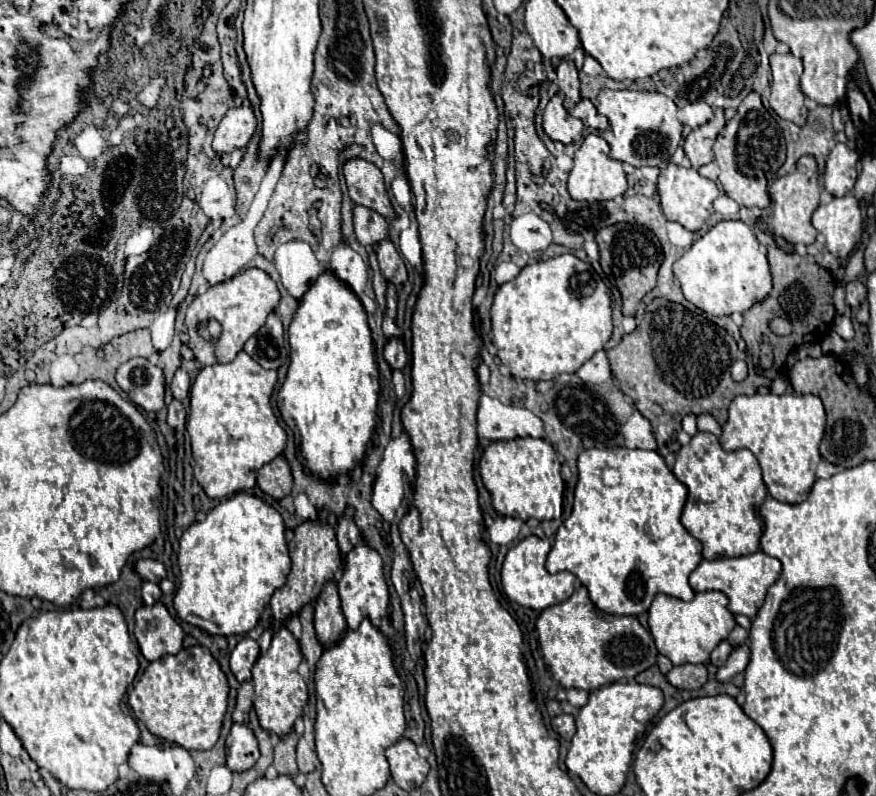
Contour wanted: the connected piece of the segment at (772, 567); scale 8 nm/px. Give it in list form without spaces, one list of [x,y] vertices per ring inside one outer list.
[[[763,551],[743,555],[743,557],[731,557],[731,559],[715,559],[707,561],[703,559],[697,569],[689,577],[689,585],[695,591],[721,591],[729,599],[729,609],[733,613],[741,613],[747,617],[755,617],[757,611],[763,607],[767,589],[775,583],[775,579],[781,573],[781,563],[775,557],[765,555]]]

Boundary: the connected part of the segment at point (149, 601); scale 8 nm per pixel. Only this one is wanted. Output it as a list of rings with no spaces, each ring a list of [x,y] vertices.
[[[145,581],[143,587],[141,587],[141,595],[143,595],[143,601],[145,605],[153,605],[159,601],[161,597],[161,589],[157,583],[151,583],[151,581]]]

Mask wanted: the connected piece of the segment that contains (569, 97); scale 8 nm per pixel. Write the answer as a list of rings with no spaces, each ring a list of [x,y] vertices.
[[[563,59],[555,71],[557,71],[557,85],[565,93],[565,109],[571,111],[573,105],[577,105],[577,101],[581,99],[581,95],[579,95],[579,87],[581,87],[579,71],[577,71],[575,63],[569,59]]]

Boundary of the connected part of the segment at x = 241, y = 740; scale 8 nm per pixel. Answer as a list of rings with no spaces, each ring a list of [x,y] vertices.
[[[233,723],[231,733],[227,735],[227,767],[233,773],[243,773],[257,763],[259,747],[253,731],[247,725]]]

